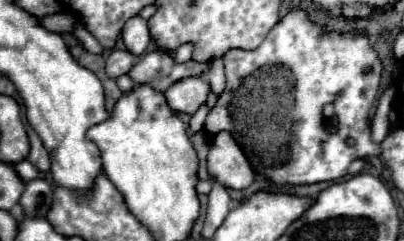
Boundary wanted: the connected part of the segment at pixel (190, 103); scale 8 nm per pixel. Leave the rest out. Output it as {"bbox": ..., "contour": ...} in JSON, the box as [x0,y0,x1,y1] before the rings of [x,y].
{"bbox":[165,77,211,115],"contour":[[[197,77],[197,79],[183,79],[181,83],[175,83],[173,87],[169,87],[165,91],[165,99],[173,111],[193,115],[207,101],[209,93],[211,93],[211,87],[207,79]]]}

